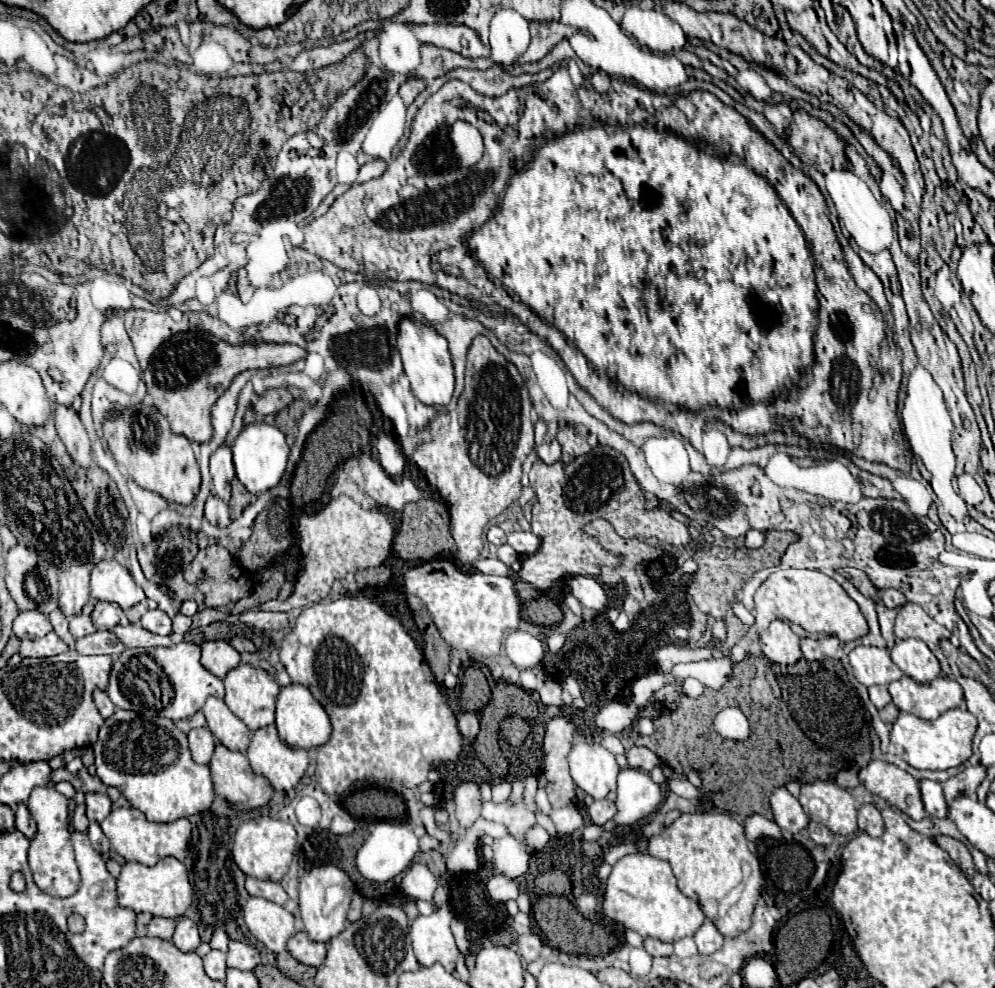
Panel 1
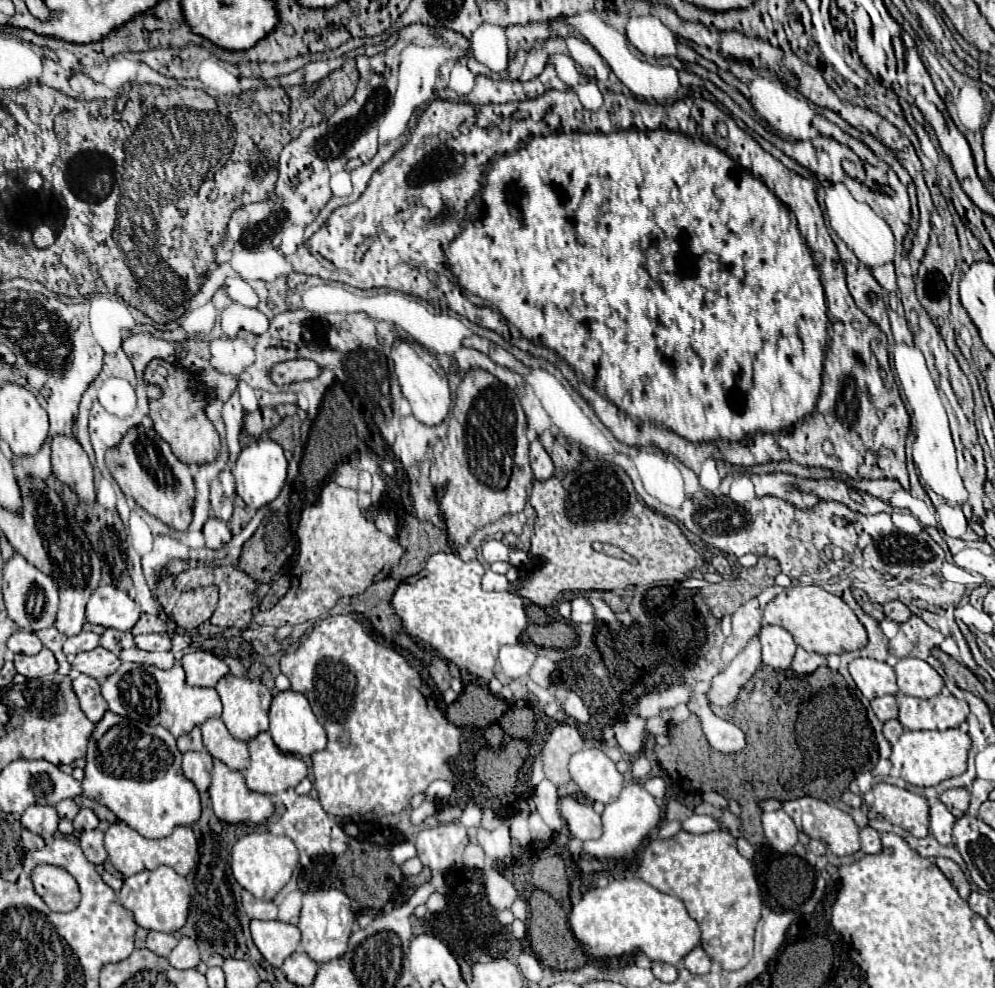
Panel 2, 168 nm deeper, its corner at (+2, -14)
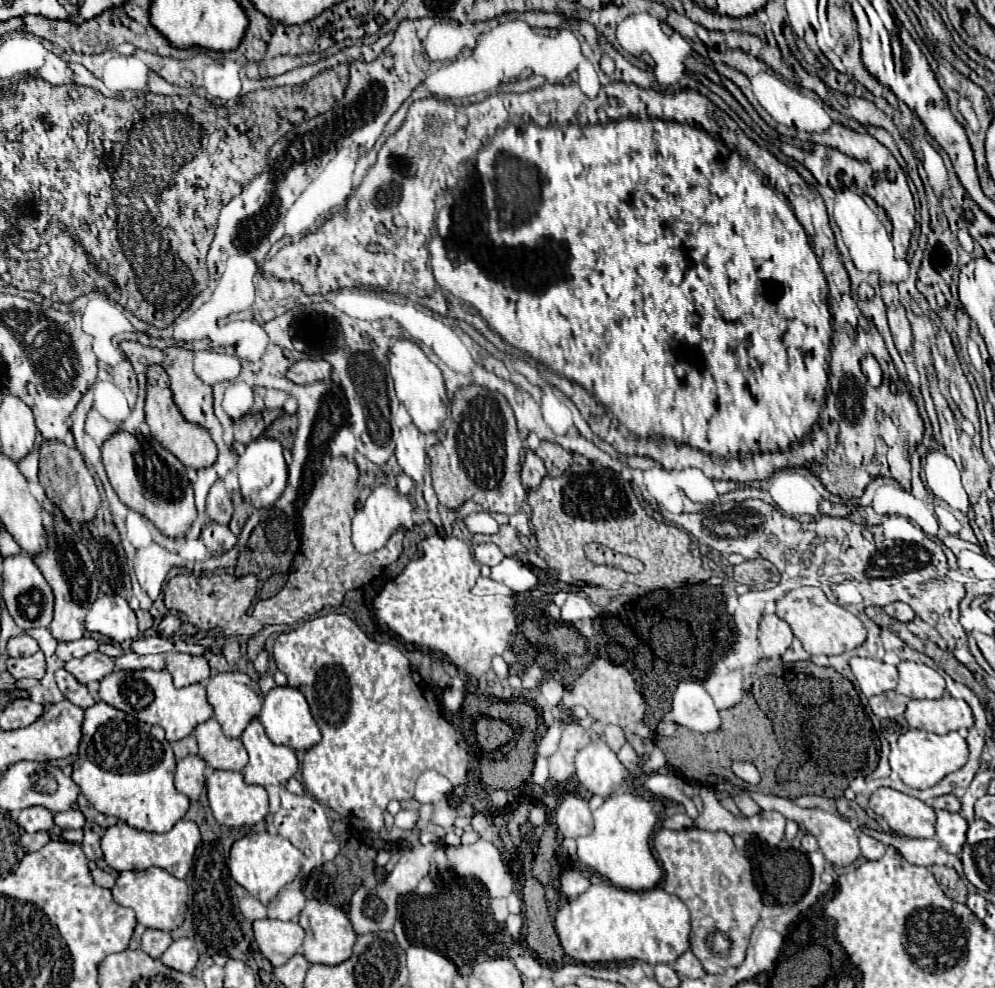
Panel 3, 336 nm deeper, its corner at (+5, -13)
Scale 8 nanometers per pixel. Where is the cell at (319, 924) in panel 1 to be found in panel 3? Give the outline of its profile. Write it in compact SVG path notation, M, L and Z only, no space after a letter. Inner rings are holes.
M307 899L305 907L299 917L299 925L305 929L305 941L303 941L303 955L309 963L323 963L323 965L339 965L345 959L351 957L353 943L357 939L353 925L345 911L337 905L323 903L317 899Z

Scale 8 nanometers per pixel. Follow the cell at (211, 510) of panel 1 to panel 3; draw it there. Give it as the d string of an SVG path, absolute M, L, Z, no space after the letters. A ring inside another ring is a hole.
M207 523L201 529L201 539L213 557L221 555L223 551L229 551L237 543L237 537L229 531L229 527L219 523Z

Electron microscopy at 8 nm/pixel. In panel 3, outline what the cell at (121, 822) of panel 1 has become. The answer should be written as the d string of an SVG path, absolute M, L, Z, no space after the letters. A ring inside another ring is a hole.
M185 819L177 821L169 833L161 833L161 835L139 831L123 821L117 821L117 825L109 827L101 837L101 849L107 865L117 871L143 871L149 867L161 867L171 875L175 875L177 879L183 879L193 865L193 855L199 841L201 841L199 827L193 821L185 821Z

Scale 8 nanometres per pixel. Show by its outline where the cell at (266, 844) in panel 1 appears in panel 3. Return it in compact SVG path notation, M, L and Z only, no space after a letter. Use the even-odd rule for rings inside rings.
M267 831L249 833L241 837L239 841L233 843L229 853L231 877L241 887L245 887L255 899L263 901L263 905L267 905L287 883L291 883L299 873L299 869L301 869L301 851L285 837L269 835Z

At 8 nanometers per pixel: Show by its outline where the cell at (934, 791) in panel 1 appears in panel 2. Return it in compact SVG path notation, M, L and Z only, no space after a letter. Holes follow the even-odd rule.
M942 802L930 804L930 832L940 844L952 844L952 826L956 818Z

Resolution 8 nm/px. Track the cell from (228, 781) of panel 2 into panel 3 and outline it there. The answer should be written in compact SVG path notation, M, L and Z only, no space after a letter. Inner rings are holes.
M209 771L207 775L207 799L213 811L213 817L227 827L241 827L241 825L255 825L263 821L269 813L267 791L261 785L247 785L243 775L237 771Z

